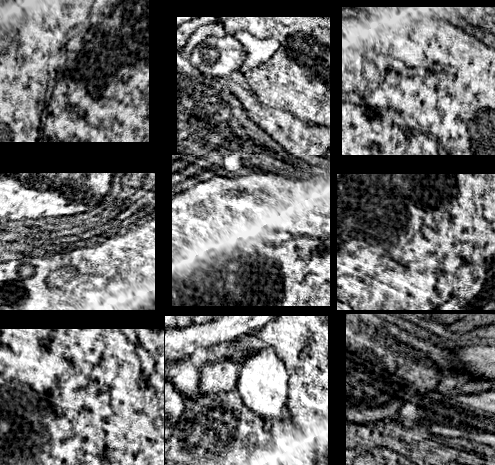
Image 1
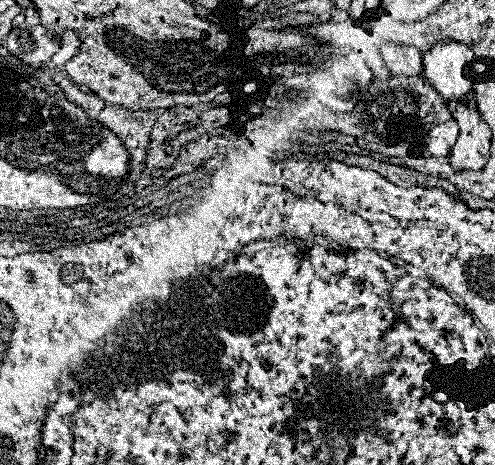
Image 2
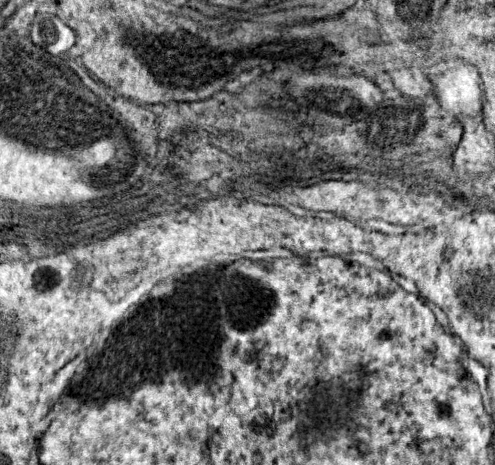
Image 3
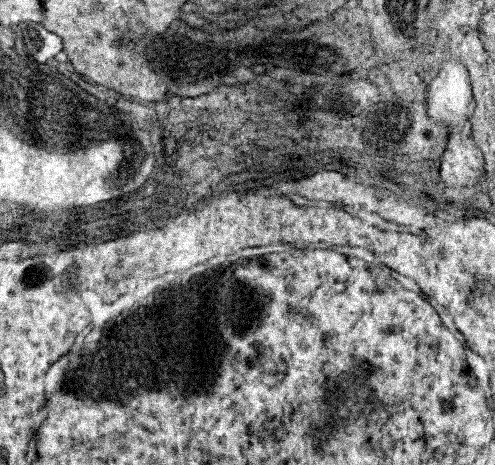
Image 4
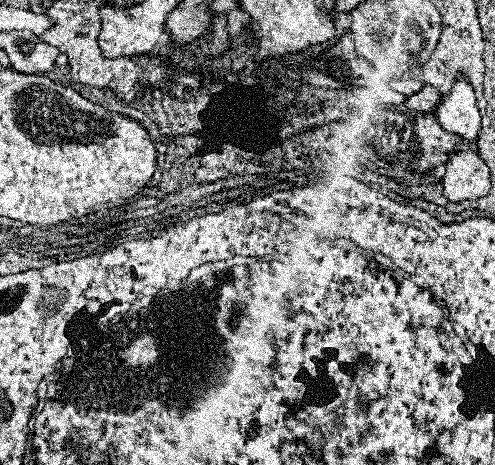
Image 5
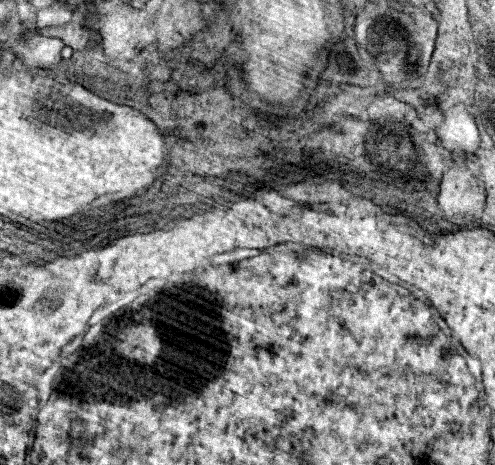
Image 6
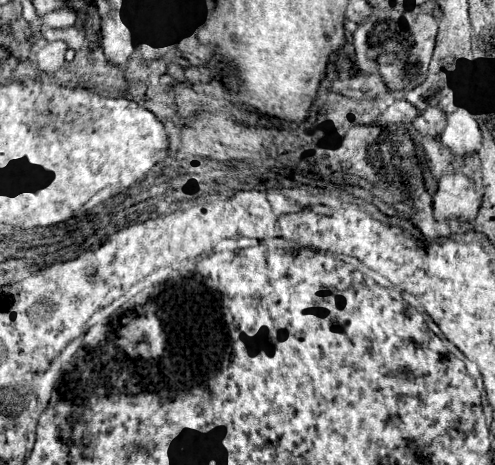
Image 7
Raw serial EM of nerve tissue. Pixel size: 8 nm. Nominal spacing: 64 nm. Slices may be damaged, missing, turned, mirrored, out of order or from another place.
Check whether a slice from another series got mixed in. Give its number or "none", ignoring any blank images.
none

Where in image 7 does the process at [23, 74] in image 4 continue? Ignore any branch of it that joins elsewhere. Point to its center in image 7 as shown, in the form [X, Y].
[45, 157]

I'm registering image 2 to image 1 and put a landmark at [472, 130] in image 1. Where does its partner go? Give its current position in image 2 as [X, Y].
[463, 267]

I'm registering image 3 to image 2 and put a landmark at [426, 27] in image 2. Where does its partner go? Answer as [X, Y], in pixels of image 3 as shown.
[431, 45]

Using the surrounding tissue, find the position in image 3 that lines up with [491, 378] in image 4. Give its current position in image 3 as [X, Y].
[488, 382]

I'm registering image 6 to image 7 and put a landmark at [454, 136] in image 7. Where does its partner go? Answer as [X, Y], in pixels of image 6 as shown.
[454, 141]

